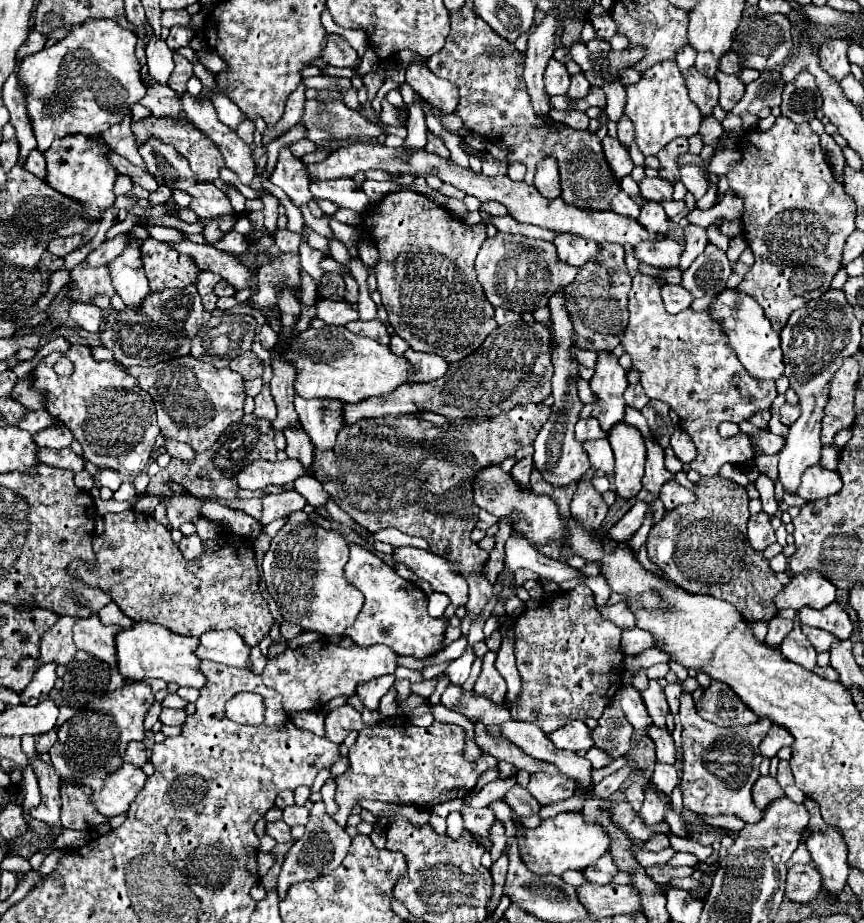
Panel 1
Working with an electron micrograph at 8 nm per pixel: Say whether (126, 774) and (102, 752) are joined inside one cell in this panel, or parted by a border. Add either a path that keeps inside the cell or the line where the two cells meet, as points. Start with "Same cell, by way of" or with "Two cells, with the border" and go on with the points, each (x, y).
Two cells, with the border (90, 790), (101, 789), (104, 780), (108, 776), (111, 776), (111, 773), (117, 771), (117, 769), (119, 769), (119, 767), (124, 762)

